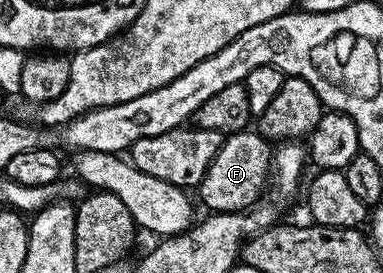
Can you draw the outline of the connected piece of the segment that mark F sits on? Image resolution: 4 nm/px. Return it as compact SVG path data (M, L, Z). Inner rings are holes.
M233 133L224 136L223 146L217 151L213 163L209 163L209 171L205 171L197 193L211 213L241 213L250 209L268 188L272 168L273 149L262 133Z

